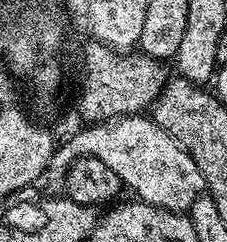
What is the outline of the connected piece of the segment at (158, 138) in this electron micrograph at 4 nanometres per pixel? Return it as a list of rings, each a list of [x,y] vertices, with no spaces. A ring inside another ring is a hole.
[[[149,116],[113,117],[101,123],[87,124],[82,128],[86,129],[72,134],[63,145],[61,142],[55,148],[54,158],[51,159],[44,174],[44,181],[47,181],[54,188],[51,190],[58,191],[63,188],[66,169],[71,161],[77,157],[95,157],[100,159],[100,163],[108,163],[108,167],[112,167],[112,171],[116,171],[116,175],[120,175],[123,186],[127,190],[135,189],[138,192],[135,193],[137,200],[146,201],[157,209],[167,209],[173,213],[186,213],[192,207],[192,203],[196,203],[196,199],[203,196],[204,186],[200,167],[196,167],[192,155],[188,155],[186,148],[175,137],[168,135],[168,131],[164,131],[164,127],[157,125]]]

